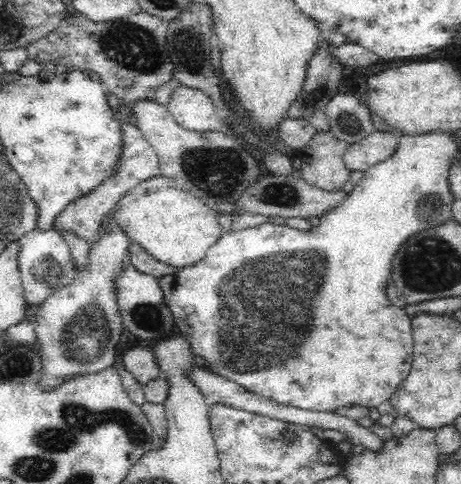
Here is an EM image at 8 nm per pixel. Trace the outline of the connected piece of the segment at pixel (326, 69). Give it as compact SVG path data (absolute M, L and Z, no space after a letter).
M321 41L307 66L307 79L299 97L290 105L289 118L308 118L313 111L325 111L328 101L339 93L345 65L332 59L333 46Z

